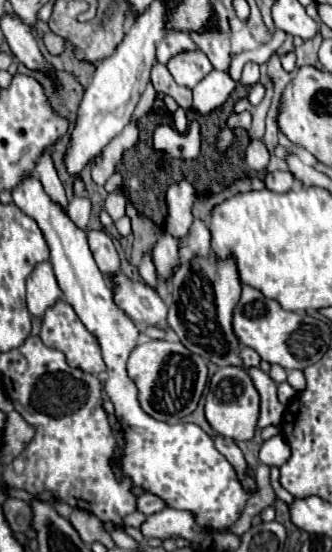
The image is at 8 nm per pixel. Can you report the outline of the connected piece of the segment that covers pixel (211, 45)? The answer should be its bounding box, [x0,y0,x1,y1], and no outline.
[191,17,231,71]

